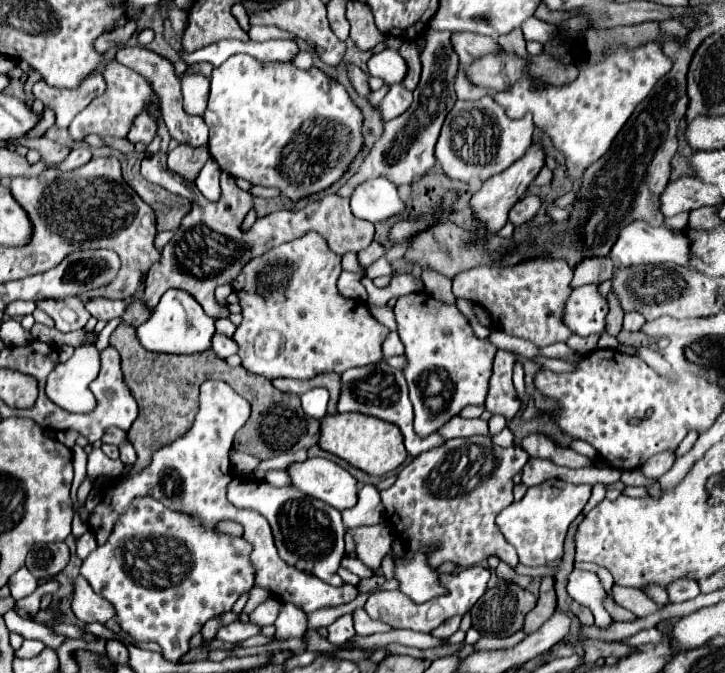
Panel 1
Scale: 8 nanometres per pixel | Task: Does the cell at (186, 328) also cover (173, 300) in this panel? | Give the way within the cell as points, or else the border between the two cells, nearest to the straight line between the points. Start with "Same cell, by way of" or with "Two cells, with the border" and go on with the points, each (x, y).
Same cell, by way of (178, 315)

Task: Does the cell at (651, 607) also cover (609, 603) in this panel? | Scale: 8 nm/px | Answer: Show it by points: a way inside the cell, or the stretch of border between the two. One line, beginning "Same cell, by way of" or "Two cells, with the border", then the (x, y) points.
Two cells, with the border (611, 596), (620, 607), (631, 611), (639, 618)

